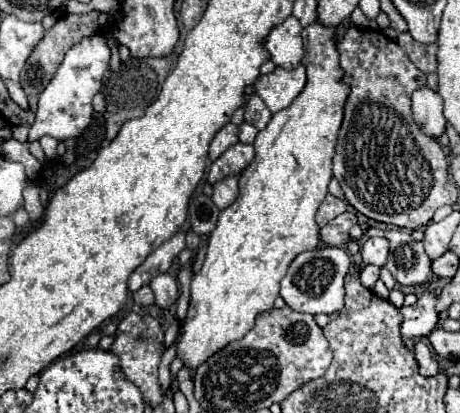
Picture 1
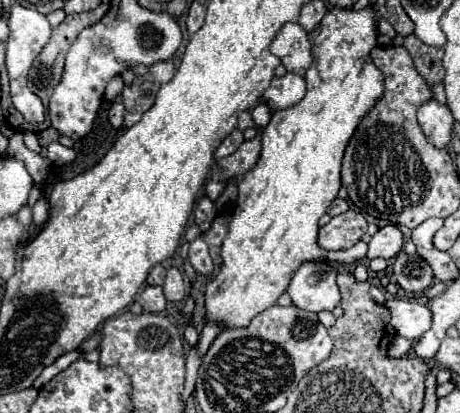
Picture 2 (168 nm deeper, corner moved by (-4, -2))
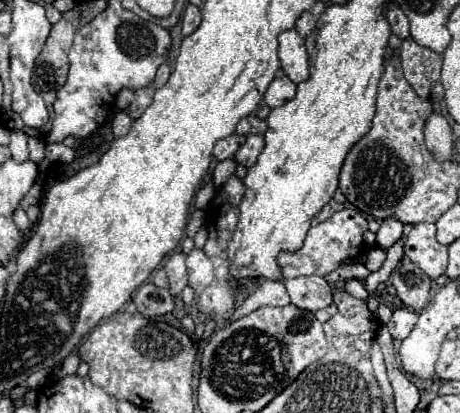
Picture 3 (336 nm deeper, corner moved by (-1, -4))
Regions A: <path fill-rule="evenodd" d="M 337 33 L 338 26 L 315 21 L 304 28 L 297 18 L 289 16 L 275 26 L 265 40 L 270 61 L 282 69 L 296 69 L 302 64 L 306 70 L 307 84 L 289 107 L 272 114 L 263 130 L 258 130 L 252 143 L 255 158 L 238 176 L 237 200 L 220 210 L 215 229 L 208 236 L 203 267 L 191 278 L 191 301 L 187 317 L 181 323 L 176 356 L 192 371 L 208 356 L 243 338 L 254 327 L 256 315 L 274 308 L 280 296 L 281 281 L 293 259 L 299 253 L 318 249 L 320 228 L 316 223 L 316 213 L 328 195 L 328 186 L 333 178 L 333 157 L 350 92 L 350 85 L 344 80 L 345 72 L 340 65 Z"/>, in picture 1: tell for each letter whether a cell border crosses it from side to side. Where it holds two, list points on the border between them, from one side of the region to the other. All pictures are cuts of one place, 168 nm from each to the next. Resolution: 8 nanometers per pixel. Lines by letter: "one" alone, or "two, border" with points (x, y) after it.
A: two, border (303, 27), (301, 37), (304, 51), (300, 60), (301, 63)

